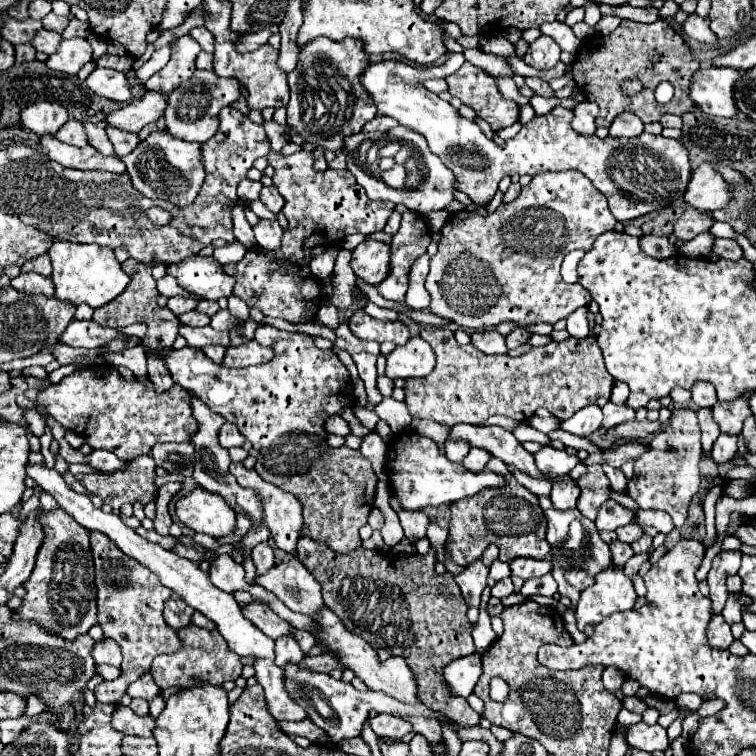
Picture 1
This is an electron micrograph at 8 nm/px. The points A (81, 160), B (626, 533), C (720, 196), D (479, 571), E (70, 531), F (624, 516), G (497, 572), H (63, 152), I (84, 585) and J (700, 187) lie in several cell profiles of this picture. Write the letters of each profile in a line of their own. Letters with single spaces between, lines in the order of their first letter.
A H
B
C J
D
E I
F
G

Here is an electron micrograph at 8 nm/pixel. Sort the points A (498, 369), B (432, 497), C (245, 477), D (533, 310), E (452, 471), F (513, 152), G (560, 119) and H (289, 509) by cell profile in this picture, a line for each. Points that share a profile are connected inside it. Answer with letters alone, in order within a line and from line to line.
A
B E
C H
D
F G

